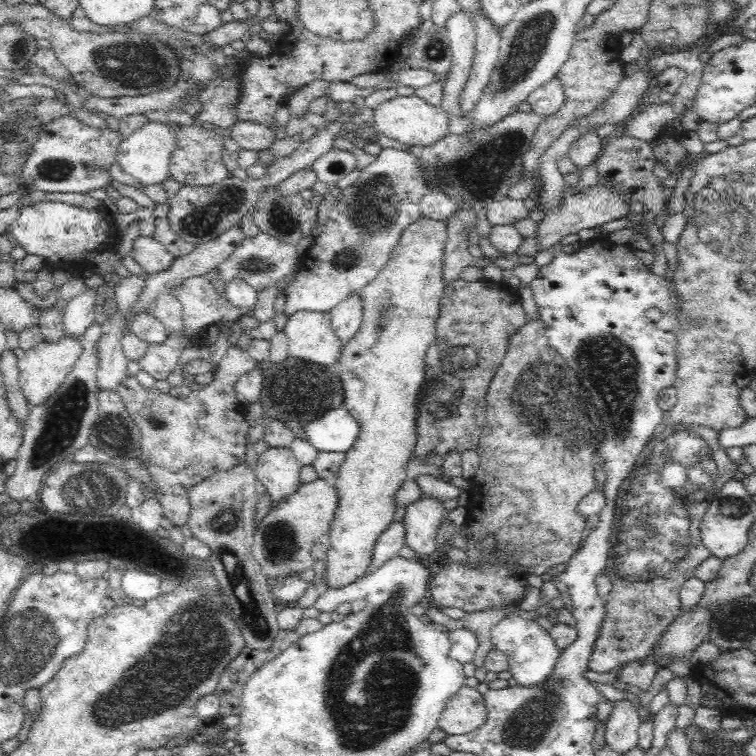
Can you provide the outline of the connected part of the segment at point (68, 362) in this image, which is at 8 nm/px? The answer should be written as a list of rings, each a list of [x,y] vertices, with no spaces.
[[[65,334],[58,342],[46,342],[43,340],[40,344],[36,344],[34,348],[26,351],[24,357],[18,359],[19,374],[17,382],[19,382],[23,398],[27,400],[30,407],[38,406],[62,386],[62,383],[74,368],[75,362],[82,354],[82,342],[83,338],[72,338]]]

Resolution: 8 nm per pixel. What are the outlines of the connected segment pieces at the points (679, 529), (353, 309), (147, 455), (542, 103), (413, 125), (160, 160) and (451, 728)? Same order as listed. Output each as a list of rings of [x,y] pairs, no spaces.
[[[674,424],[667,426],[662,432],[660,438],[650,438],[644,446],[644,450],[638,455],[638,461],[634,463],[634,468],[631,470],[628,476],[628,481],[623,488],[623,492],[616,498],[615,509],[617,512],[617,524],[616,531],[613,534],[613,545],[611,552],[611,562],[607,564],[604,569],[608,579],[612,582],[612,592],[610,592],[608,599],[605,603],[605,616],[603,623],[599,626],[599,633],[596,636],[596,642],[593,644],[592,656],[589,656],[589,663],[587,670],[592,672],[610,672],[614,668],[618,668],[625,663],[636,661],[651,655],[656,648],[656,644],[660,642],[661,634],[668,628],[669,624],[672,624],[676,618],[682,614],[680,592],[684,587],[684,584],[690,579],[695,577],[696,568],[711,556],[711,553],[704,547],[702,543],[702,537],[700,533],[700,526],[704,520],[704,516],[710,507],[709,499],[713,497],[715,491],[718,488],[723,487],[724,483],[728,480],[732,480],[735,473],[738,472],[737,462],[729,458],[725,452],[725,448],[722,448],[718,442],[719,433],[717,430],[702,426],[678,426]]]
[[[355,291],[344,302],[340,302],[329,311],[331,327],[340,342],[345,344],[354,338],[354,334],[358,332],[362,322],[363,308],[357,291]]]
[[[238,345],[230,346],[224,358],[219,362],[214,379],[200,388],[192,388],[186,398],[174,397],[170,393],[163,393],[156,388],[146,390],[136,377],[127,376],[116,390],[122,399],[128,413],[138,425],[142,435],[142,456],[140,459],[148,466],[151,479],[155,483],[155,498],[162,505],[163,514],[176,528],[185,527],[190,515],[188,502],[188,488],[206,480],[218,471],[230,470],[244,462],[246,452],[246,432],[250,425],[244,419],[249,404],[240,403],[236,399],[236,381],[242,374],[256,367],[257,362]]]
[[[558,78],[545,82],[536,88],[528,98],[528,105],[536,115],[546,116],[547,118],[556,114],[562,108],[565,100],[562,82]]]
[[[396,96],[374,110],[374,126],[381,134],[408,146],[432,146],[448,132],[450,116],[439,106],[432,106],[418,96]]]
[[[148,122],[135,130],[119,144],[116,163],[120,168],[144,185],[154,185],[169,179],[170,157],[175,147],[174,124]]]
[[[465,684],[448,699],[437,726],[450,736],[466,734],[480,728],[486,722],[486,716],[488,711],[483,695]]]

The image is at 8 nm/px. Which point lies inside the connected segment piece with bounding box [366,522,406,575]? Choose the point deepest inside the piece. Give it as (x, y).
(389, 543)

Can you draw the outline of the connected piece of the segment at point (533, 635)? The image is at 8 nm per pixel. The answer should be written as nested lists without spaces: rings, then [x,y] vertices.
[[[509,614],[500,619],[490,630],[489,638],[493,648],[502,652],[508,660],[509,671],[521,687],[538,686],[552,675],[552,668],[557,664],[561,650],[556,647],[550,633],[536,621],[519,615]]]

